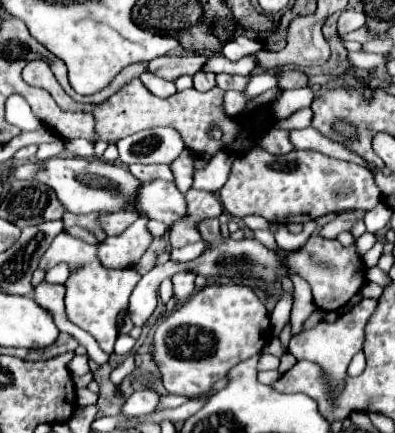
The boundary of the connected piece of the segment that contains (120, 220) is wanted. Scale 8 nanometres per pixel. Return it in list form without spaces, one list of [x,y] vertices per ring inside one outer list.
[[[106,213],[106,215],[100,217],[100,225],[102,225],[102,229],[106,235],[116,237],[128,225],[132,225],[136,219],[138,219],[136,213],[126,213],[126,215],[122,215],[122,213]]]

